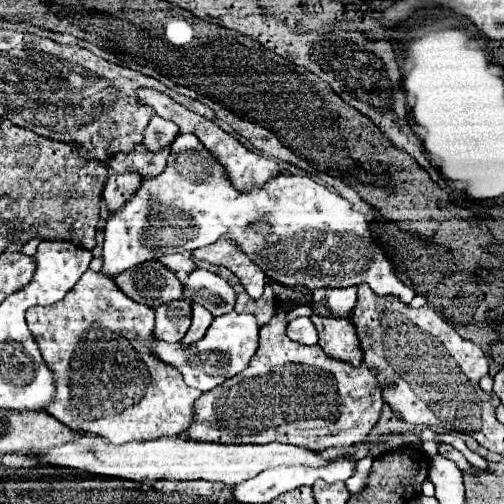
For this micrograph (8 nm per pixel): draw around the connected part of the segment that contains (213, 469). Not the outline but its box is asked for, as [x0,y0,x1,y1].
[39,434,329,486]

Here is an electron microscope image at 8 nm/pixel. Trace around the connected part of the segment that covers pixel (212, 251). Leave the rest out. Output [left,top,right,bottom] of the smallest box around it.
[193,236,265,298]

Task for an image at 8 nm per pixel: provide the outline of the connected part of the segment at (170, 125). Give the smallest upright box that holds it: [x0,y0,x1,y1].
[143,116,179,152]

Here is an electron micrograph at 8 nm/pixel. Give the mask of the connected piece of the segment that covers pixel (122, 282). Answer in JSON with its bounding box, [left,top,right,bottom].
[113,260,181,308]

